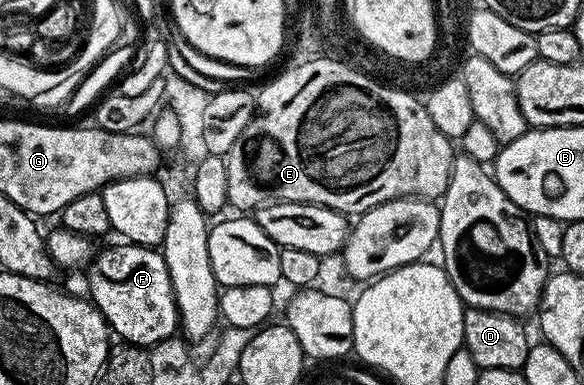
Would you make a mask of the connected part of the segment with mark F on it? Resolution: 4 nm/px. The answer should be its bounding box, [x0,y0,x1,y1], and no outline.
[86,242,180,344]

